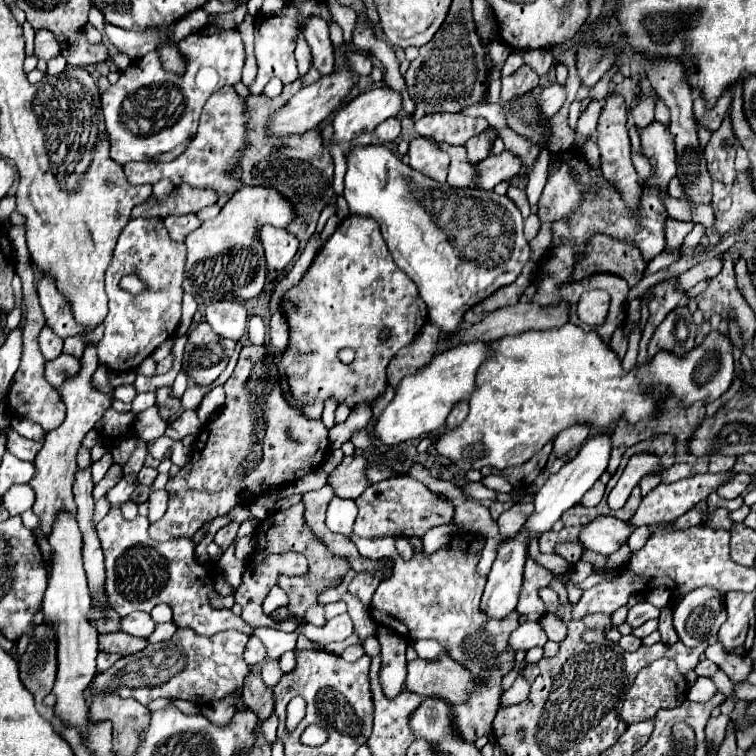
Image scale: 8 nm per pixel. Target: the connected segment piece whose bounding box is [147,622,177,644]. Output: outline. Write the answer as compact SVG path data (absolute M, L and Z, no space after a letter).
M167 622L167 624L157 624L155 626L155 632L147 638L147 642L161 642L161 640L169 640L169 636L173 636L177 630L177 626L173 622Z

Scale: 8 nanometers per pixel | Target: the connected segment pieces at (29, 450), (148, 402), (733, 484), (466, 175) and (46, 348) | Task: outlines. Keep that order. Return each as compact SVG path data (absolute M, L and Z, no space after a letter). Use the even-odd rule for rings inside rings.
M11 430L9 432L9 438L7 438L7 451L19 460L33 462L35 456L37 456L37 452L41 450L41 444L43 444L43 440L39 440L39 442L27 440L27 438L19 436L15 430Z
M154 392L138 393L133 402L131 403L131 410L138 414L143 410L156 404L156 397Z
M737 474L737 476L731 478L727 484L723 484L723 486L717 490L717 494L719 494L721 498L725 498L725 500L733 500L733 498L741 496L741 494L749 488L749 484L751 484L751 476L749 476L749 474Z
M437 142L437 146L441 146L441 150L445 150L451 158L447 182L453 188L467 188L471 184L471 180L475 178L475 170L473 170L475 166L471 166L465 160L465 148L463 146L451 146L447 142Z
M47 326L39 334L39 346L41 346L41 352L47 360L55 360L63 352L63 340Z

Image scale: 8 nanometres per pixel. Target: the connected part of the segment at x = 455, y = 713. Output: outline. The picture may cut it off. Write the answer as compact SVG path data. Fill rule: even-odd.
M334 497L327 508L327 528L353 540L363 556L389 556L395 562L393 578L383 580L383 584L379 584L373 594L371 616L377 624L399 632L399 636L413 640L437 640L455 662L459 662L465 670L471 672L471 676L477 678L473 694L469 694L465 702L451 706L451 726L467 742L475 742L479 736L487 736L491 732L493 718L501 708L501 680L515 666L515 652L509 648L509 636L519 626L519 614L511 612L505 618L487 618L479 610L479 600L487 576L477 576L477 560L481 558L485 538L481 534L461 532L455 534L443 548L435 550L433 554L425 554L423 540L411 536L409 544L413 544L413 558L403 560L395 548L395 536L381 536L381 540L353 536L353 522L357 514L354 500Z

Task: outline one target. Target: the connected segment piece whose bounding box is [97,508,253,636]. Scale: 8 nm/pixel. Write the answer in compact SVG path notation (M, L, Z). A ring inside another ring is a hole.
M111 508L107 515L97 524L97 534L101 540L101 548L105 552L105 592L109 596L109 606L123 618L133 610L151 612L153 606L165 602L173 608L173 620L177 626L189 626L197 634L213 636L223 630L239 630L245 634L253 634L253 628L241 620L241 616L235 616L231 610L215 610L209 604L207 594L215 588L215 568L211 564L201 566L195 560L195 544L191 538L171 540L171 542L155 542L147 534L149 520L145 516L137 516L135 520L125 520L119 508Z

